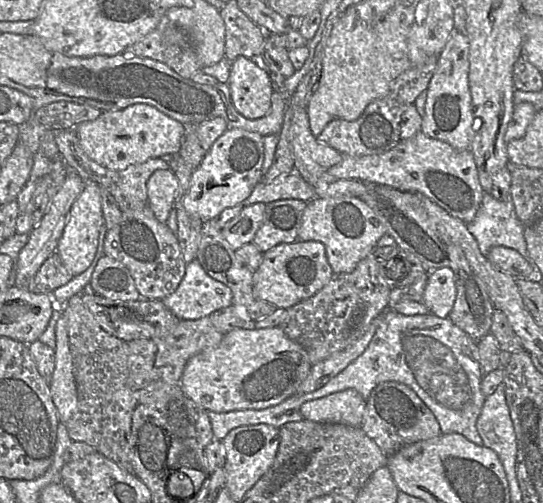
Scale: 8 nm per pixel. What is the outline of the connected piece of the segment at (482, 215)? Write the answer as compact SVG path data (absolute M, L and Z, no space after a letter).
M484 192L477 214L467 224L467 227L484 256L487 256L493 247L504 246L512 248L527 257L527 247L524 238L525 226L518 219L512 201L501 201L494 198L491 192Z

